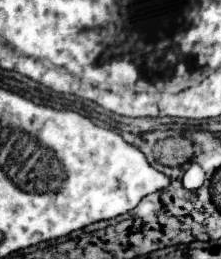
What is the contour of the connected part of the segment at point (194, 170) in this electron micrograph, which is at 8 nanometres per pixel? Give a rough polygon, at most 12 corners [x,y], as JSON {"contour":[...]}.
{"contour":[[193,163],[183,175],[183,187],[199,189],[205,173]]}

